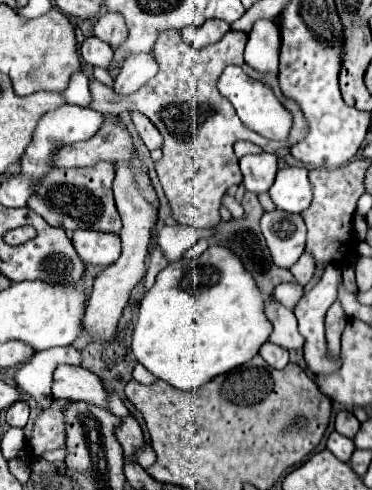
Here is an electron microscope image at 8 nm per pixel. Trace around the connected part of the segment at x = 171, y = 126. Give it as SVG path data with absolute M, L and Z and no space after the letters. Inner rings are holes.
M164 30L158 34L158 40L152 48L152 56L158 60L158 73L140 90L120 98L114 96L112 88L102 86L98 80L90 80L92 110L98 110L106 116L136 110L144 114L164 136L164 158L156 162L156 174L166 198L170 200L172 218L178 224L192 228L214 228L214 224L220 222L218 210L222 196L230 186L242 182L238 158L232 150L236 140L256 142L270 154L276 154L280 148L288 148L288 144L272 142L252 134L252 130L240 122L234 106L218 92L218 78L230 64L242 66L250 78L268 82L274 90L280 88L278 74L260 74L244 62L244 46L244 32L230 30L218 42L196 50L184 42L180 30Z

